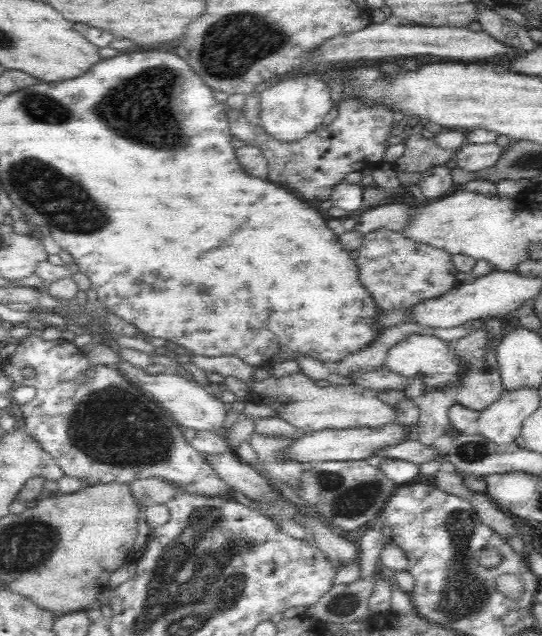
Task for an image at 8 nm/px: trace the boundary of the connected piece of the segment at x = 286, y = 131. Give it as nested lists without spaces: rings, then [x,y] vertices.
[[[304,75],[293,79],[278,80],[259,94],[261,128],[278,142],[290,143],[304,139],[318,126],[332,109],[328,81],[318,75]]]

